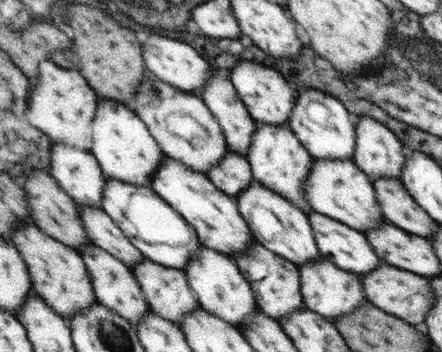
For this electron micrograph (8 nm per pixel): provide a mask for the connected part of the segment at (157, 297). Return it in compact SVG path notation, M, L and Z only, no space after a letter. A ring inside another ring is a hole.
M147 258L137 263L133 271L142 287L146 301L149 302L150 310L163 319L179 326L179 323L186 320L187 314L201 309L201 304L189 285L189 278L185 271L160 265Z

